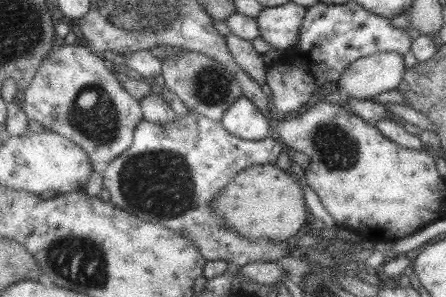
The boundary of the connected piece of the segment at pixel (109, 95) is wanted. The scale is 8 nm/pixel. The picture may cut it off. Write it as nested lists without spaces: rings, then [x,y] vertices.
[[[65,44],[49,50],[33,79],[19,94],[20,106],[26,118],[37,121],[47,130],[57,131],[76,143],[90,159],[96,170],[104,167],[132,144],[134,127],[143,120],[140,103],[127,93],[116,75],[107,67],[107,61],[95,55],[87,46]]]

